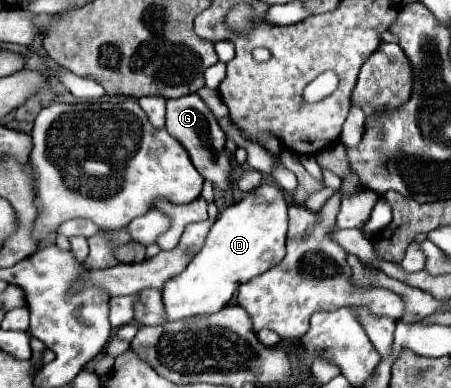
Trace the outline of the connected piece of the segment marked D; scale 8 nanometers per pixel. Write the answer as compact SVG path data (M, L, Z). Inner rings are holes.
M261 184L243 200L227 206L211 226L203 250L187 268L163 286L165 320L183 320L199 314L215 314L229 304L235 290L251 278L263 274L285 256L287 204L283 190L273 184Z

